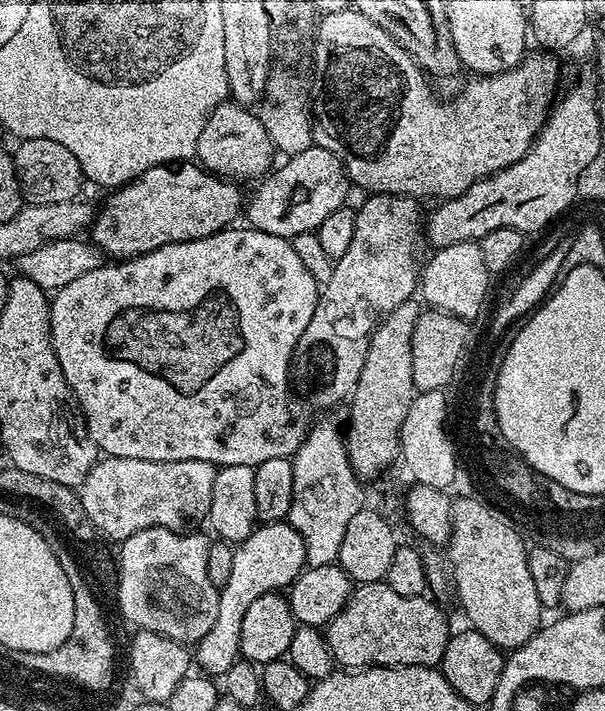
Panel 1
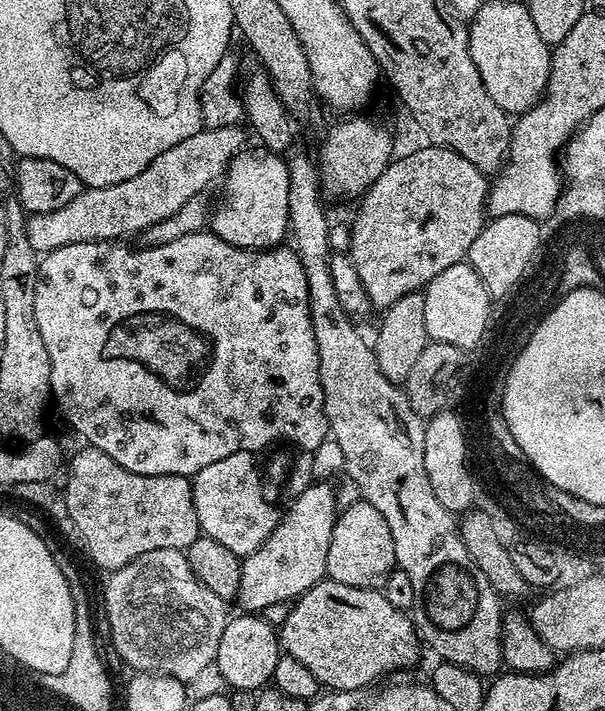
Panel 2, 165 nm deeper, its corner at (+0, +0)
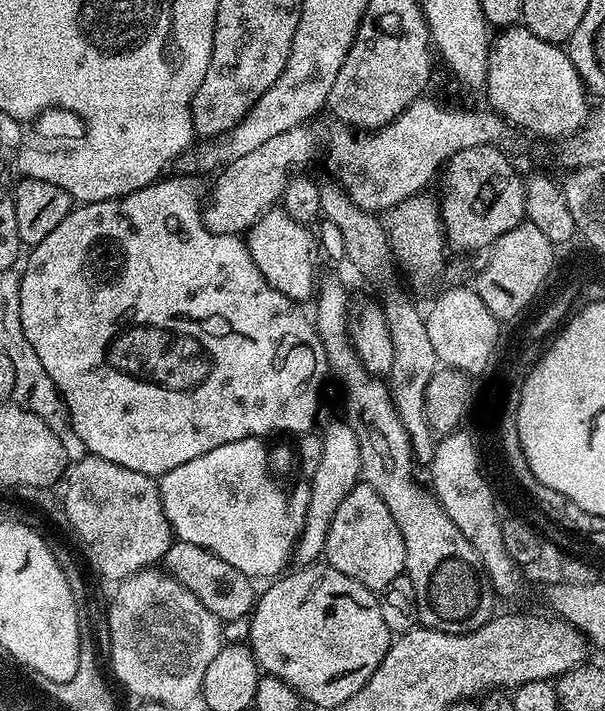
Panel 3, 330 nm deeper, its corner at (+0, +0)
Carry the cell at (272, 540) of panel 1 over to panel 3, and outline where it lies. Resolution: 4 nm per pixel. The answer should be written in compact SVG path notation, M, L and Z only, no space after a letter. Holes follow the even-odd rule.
M337 418L322 428L324 445L322 446L322 459L318 470L310 477L308 493L310 502L306 508L306 522L304 530L296 542L295 559L301 565L307 566L317 563L323 557L326 546L326 534L330 534L330 522L334 522L334 514L338 506L342 506L346 494L354 490L356 484L361 483L362 477L362 450L354 430L350 430L347 420Z

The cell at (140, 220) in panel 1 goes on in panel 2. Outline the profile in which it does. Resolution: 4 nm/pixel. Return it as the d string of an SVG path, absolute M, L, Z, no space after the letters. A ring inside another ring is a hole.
M263 146L245 147L228 163L228 170L222 177L224 184L224 201L220 209L210 216L210 231L212 235L222 238L230 246L251 248L253 250L272 250L285 243L289 235L288 207L290 206L290 174L288 161L279 152L271 152Z

